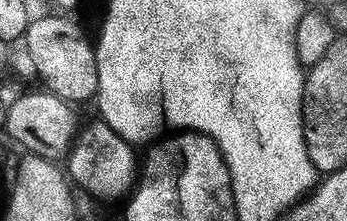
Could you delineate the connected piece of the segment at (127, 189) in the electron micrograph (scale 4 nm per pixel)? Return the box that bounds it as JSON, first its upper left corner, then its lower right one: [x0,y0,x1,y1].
[67,119,139,202]

